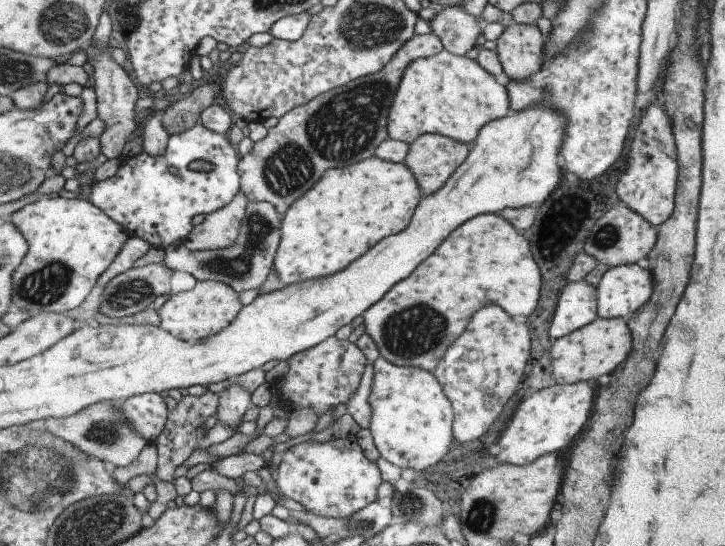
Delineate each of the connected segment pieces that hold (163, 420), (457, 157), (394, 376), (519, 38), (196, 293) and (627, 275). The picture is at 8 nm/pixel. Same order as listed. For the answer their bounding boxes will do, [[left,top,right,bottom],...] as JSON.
[[117,392,171,444],[405,134,469,196],[367,356,455,474],[497,24,543,82],[159,280,245,342],[597,264,653,318]]

